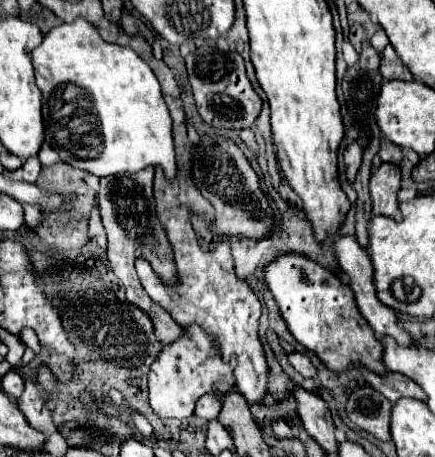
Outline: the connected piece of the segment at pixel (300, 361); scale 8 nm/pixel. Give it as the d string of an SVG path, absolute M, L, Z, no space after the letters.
M291 352L289 354L289 364L303 376L303 378L313 378L317 374L317 368L313 366L313 362L301 354L301 352Z

